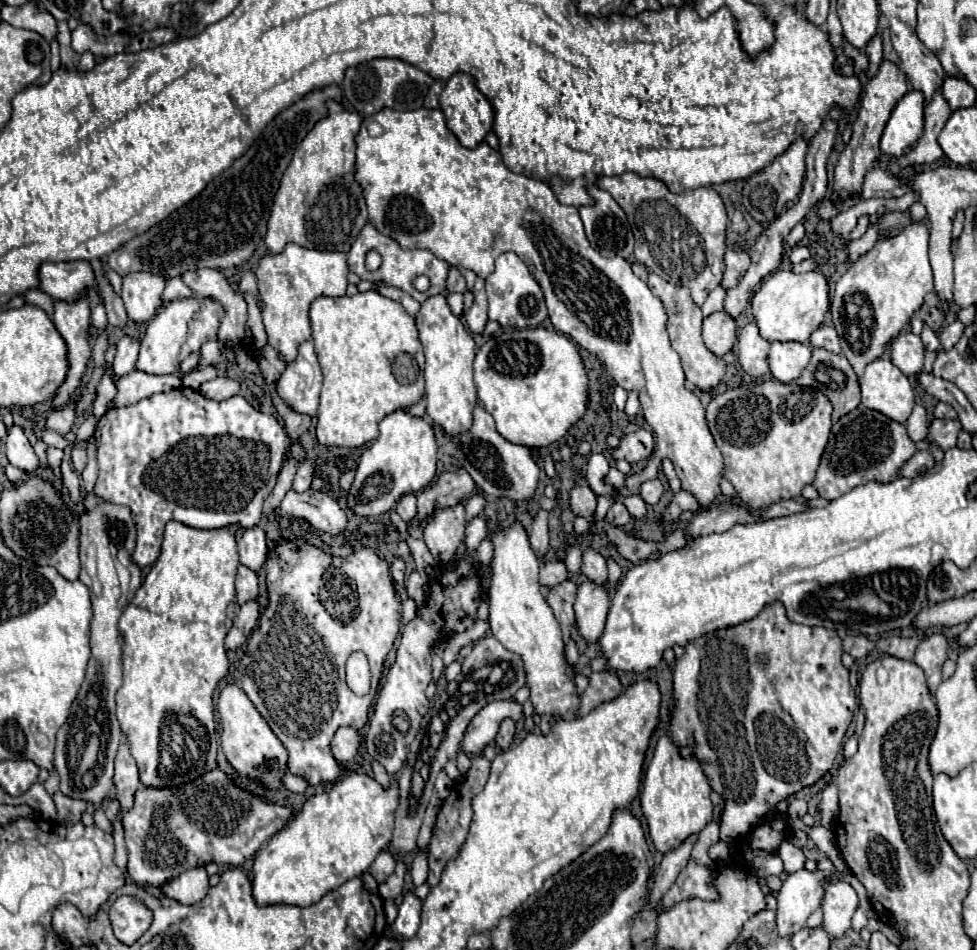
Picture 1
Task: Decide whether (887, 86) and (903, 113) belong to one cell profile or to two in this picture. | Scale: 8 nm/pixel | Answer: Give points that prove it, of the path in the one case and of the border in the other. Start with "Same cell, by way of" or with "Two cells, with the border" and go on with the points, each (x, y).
Two cells, with the border (882, 154), (880, 140), (884, 128), (892, 115), (892, 110), (911, 89)

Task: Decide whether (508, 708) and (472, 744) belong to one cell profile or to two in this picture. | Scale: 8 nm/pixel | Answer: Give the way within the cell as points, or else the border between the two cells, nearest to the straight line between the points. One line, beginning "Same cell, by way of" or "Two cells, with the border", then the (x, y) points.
Same cell, by way of (485, 722)

